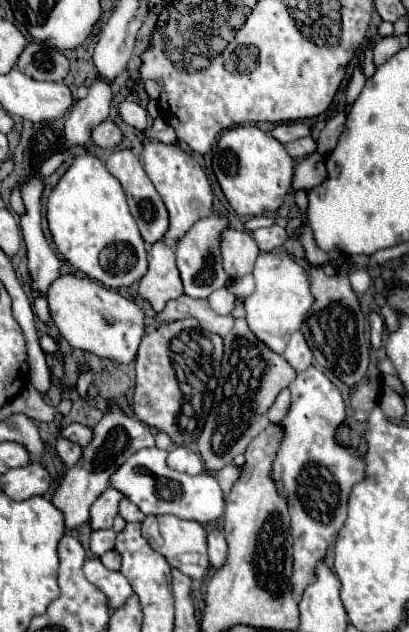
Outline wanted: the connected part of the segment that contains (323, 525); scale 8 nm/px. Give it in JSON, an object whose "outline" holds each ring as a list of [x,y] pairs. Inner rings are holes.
{"outline":[[[315,366],[303,370],[297,374],[297,378],[289,386],[291,390],[291,408],[287,416],[283,418],[281,426],[285,428],[285,438],[281,442],[281,448],[277,452],[277,458],[273,462],[273,480],[279,486],[279,492],[289,500],[289,512],[291,512],[291,528],[293,528],[293,594],[299,598],[303,590],[315,580],[315,566],[325,556],[329,542],[335,540],[337,532],[341,530],[345,518],[347,518],[347,498],[355,482],[363,480],[363,456],[355,458],[351,456],[343,446],[335,442],[335,430],[345,420],[345,404],[341,398],[341,392],[337,386]]]}

